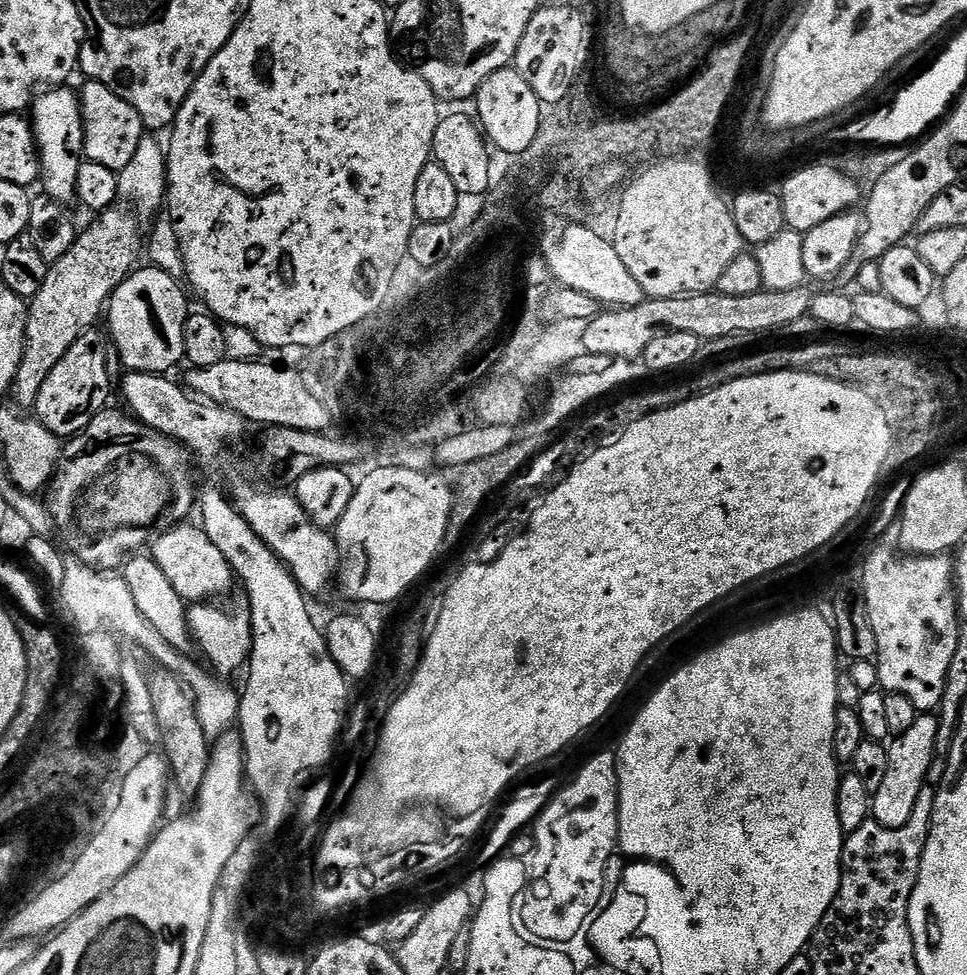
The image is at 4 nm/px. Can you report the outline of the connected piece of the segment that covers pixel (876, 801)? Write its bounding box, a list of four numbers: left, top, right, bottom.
[870,714,940,828]

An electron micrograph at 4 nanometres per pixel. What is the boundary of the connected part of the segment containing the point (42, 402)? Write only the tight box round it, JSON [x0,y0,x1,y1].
[34,331,112,437]

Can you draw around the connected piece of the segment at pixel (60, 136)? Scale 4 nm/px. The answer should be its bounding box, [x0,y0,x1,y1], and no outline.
[30,86,85,202]

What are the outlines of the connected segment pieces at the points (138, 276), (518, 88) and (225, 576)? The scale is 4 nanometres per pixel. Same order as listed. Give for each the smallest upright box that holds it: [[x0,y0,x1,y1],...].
[[106,266,190,374],[475,66,542,155],[150,522,234,602]]

